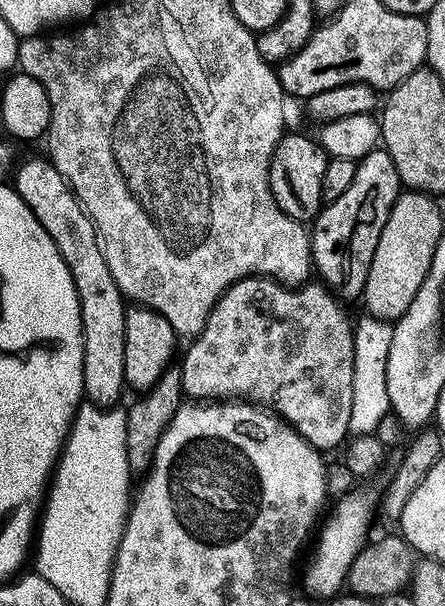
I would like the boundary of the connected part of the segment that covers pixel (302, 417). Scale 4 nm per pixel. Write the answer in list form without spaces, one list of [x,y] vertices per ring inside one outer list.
[[[244,277],[229,285],[208,312],[202,331],[191,338],[189,345],[192,346],[185,351],[184,362],[179,362],[180,388],[192,399],[247,399],[252,403],[263,403],[315,449],[327,451],[341,444],[340,449],[350,433],[354,325],[352,321],[348,322],[345,306],[333,296],[327,285],[310,284],[289,287],[270,277]]]

